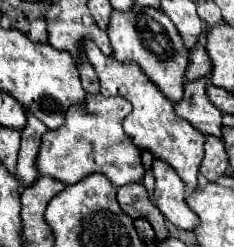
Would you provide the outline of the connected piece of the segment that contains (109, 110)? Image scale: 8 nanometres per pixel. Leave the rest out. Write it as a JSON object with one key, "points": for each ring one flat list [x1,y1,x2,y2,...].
{"points":[[87,95,83,109,73,107,73,111,65,115,65,127,59,127,57,131,47,131,43,135,41,151,37,157,39,173,55,177,67,185,73,185,93,173,105,175,115,187,141,183,145,175,141,151,133,145,133,141,125,135,121,127,123,119,129,113,131,107,127,99]]}

